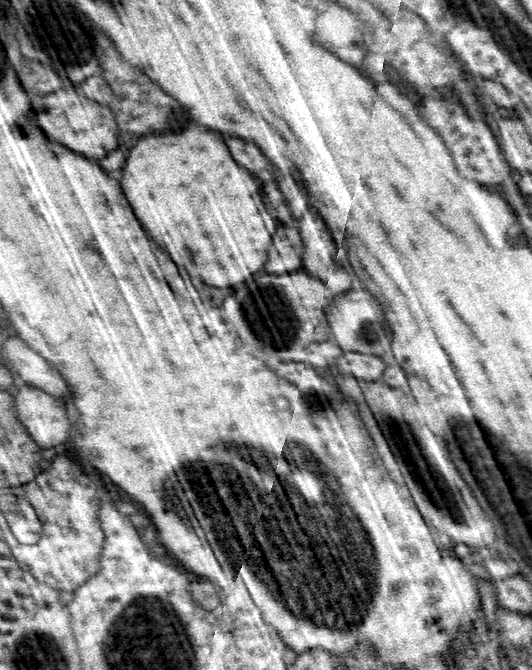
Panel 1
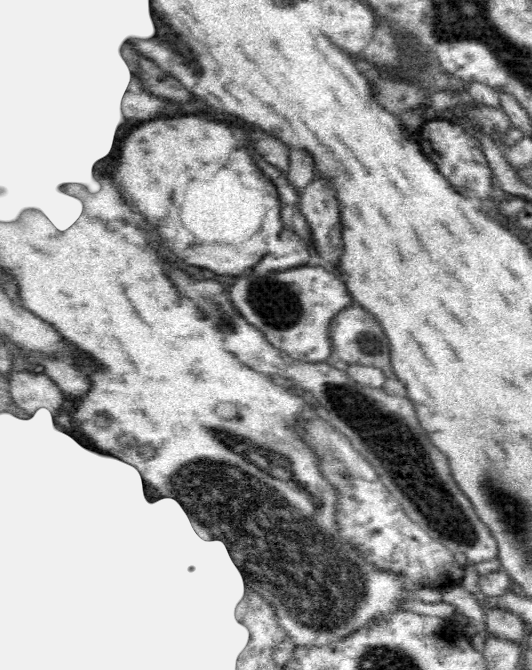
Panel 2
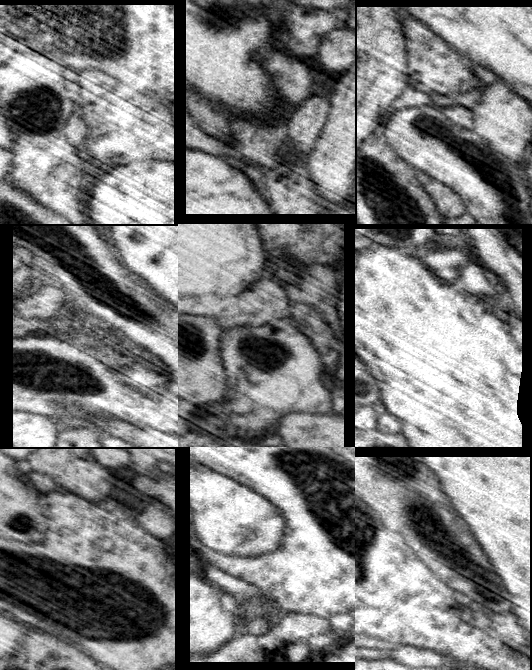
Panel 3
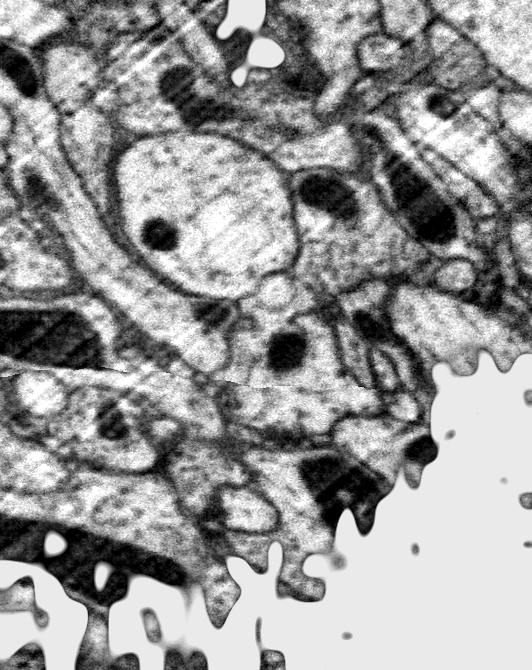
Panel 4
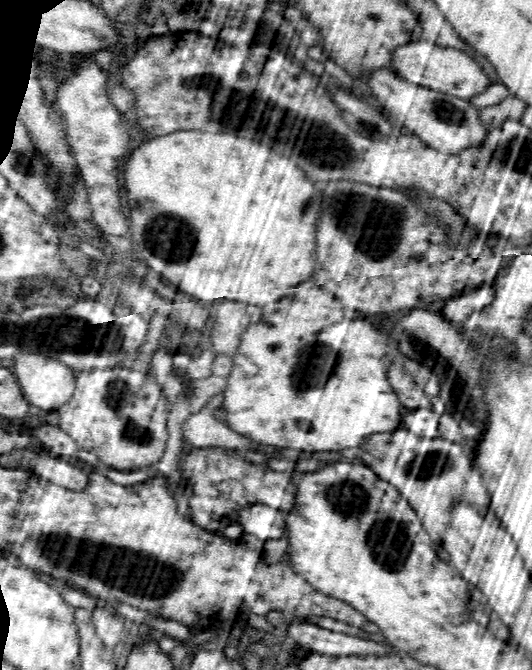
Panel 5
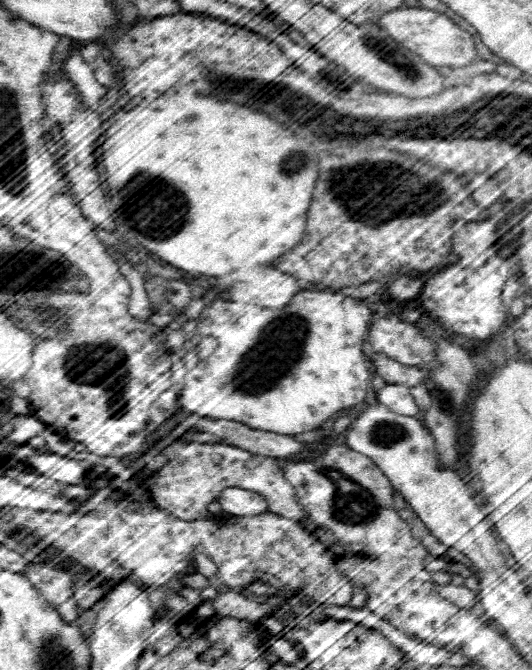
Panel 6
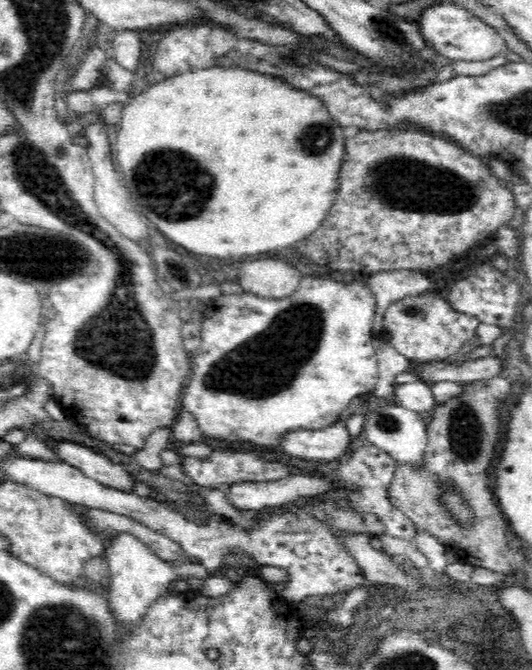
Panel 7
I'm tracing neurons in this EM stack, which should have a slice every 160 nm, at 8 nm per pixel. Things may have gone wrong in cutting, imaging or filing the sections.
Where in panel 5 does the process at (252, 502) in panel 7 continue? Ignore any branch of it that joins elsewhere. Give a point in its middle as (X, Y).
(265, 523)

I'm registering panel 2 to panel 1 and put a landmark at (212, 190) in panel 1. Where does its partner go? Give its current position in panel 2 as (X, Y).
(215, 180)

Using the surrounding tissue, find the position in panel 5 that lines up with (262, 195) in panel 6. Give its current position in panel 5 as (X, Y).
(279, 226)

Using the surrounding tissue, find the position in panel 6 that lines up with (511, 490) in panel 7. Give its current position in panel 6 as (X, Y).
(501, 499)

